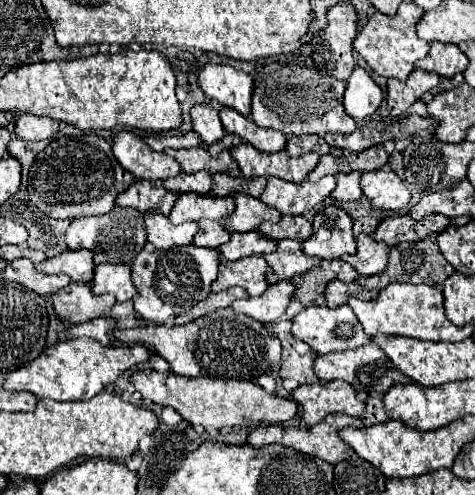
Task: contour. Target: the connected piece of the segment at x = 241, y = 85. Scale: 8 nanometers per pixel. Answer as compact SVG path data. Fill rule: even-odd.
M207 64L197 78L207 98L217 100L221 106L235 108L239 114L249 116L253 98L253 78L229 64Z

